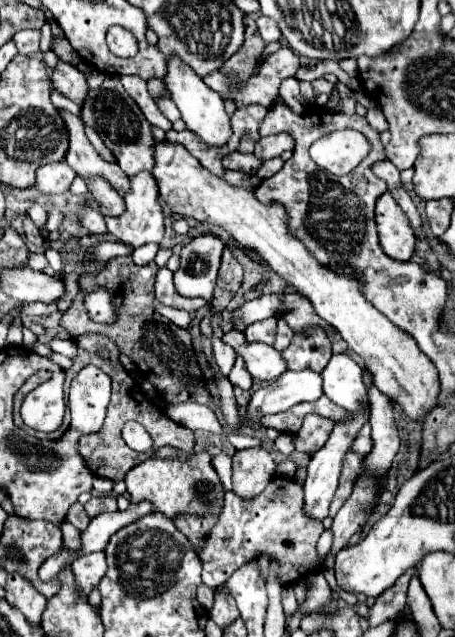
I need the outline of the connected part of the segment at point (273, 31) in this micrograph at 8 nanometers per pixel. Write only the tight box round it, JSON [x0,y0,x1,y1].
[256,16,280,44]

